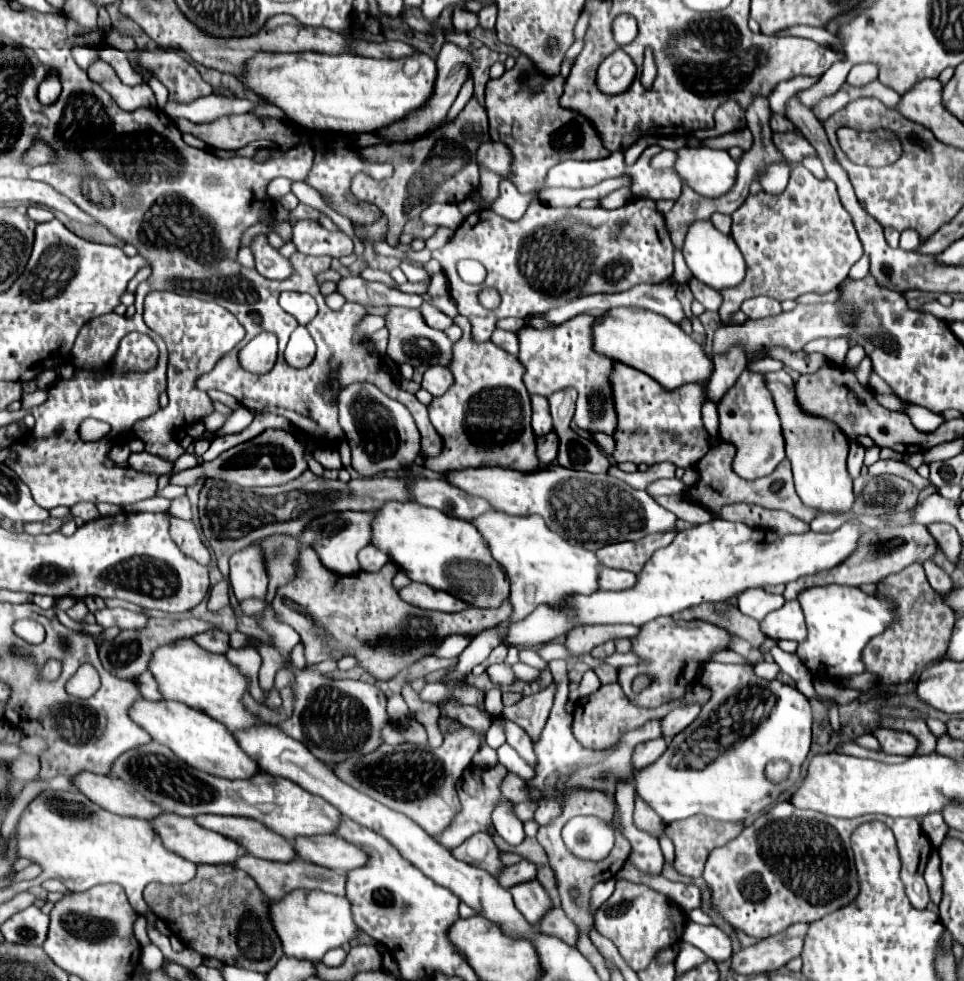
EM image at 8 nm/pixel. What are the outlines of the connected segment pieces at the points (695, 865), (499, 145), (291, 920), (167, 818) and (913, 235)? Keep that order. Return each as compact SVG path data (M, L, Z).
M691 816L691 818L685 818L685 820L671 822L667 826L667 834L669 834L669 838L675 844L675 868L683 876L691 876L691 878L701 876L703 874L703 864L707 862L709 852L713 848L725 846L729 840L737 838L741 830L743 830L743 824L741 822L737 822L737 824L717 822L717 820L711 820L707 816Z
M483 142L477 150L477 160L479 164L487 166L489 170L497 172L497 174L509 174L511 168L511 152L503 142Z
M295 890L279 902L271 902L271 918L283 942L285 954L299 960L319 962L329 950L351 944L359 936L351 914L351 902L345 896L325 894L317 890Z
M161 814L159 818L151 820L151 824L155 826L157 834L161 836L165 848L173 850L175 854L181 854L183 858L189 858L195 864L233 864L237 858L243 858L249 854L241 844L237 844L213 830L199 826L193 818L185 818L185 816L177 816L177 814Z
M903 230L901 232L901 248L905 248L905 250L915 250L917 248L917 244L919 244L919 234L917 234L917 230Z

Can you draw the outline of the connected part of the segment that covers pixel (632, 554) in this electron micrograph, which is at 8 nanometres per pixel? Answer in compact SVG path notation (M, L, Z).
M669 532L669 534L649 534L647 538L641 538L639 542L609 544L597 550L597 558L607 568L619 568L619 570L629 570L639 574L643 566L647 564L647 560L653 556L653 552L669 546L673 538L675 534Z

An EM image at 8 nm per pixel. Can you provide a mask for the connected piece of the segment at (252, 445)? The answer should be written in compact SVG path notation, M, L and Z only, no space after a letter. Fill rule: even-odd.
M263 432L257 438L243 442L227 452L223 452L213 462L203 462L191 470L183 470L179 474L171 476L171 484L179 486L191 486L197 482L197 478L219 478L229 484L245 486L245 488L259 488L259 486L281 486L297 476L301 476L307 470L307 462L303 458L303 450L299 450L299 442L293 442L291 432Z

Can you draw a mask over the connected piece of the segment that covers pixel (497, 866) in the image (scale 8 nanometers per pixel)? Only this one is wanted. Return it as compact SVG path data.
M485 832L473 834L471 838L467 838L461 846L453 848L451 852L457 860L463 860L463 862L473 864L477 868L483 868L495 878L499 878L501 872L505 870L505 864L501 862L499 848L495 846L493 838Z

